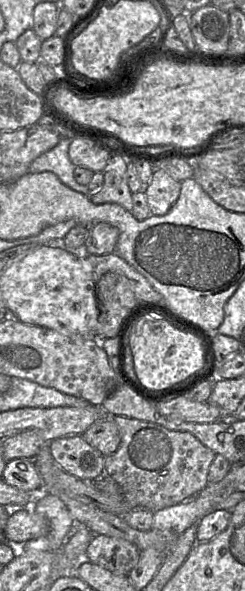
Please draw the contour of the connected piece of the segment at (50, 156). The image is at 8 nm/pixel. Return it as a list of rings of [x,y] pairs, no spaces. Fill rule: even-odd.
[[[61,138],[54,148],[43,153],[31,163],[28,172],[52,172],[72,190],[84,195],[90,195],[88,187],[80,185],[74,179],[73,174],[76,166],[71,162],[68,154],[71,142],[72,139]]]

